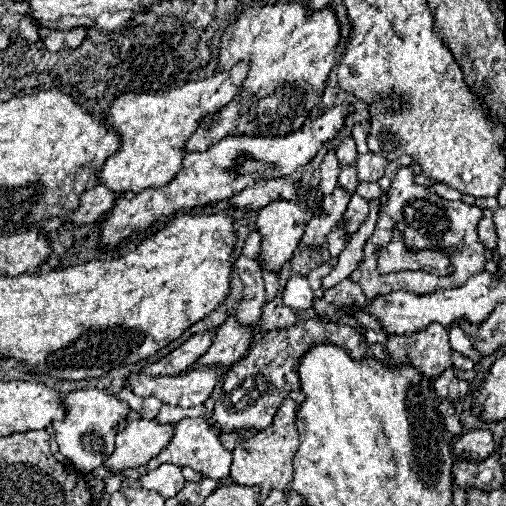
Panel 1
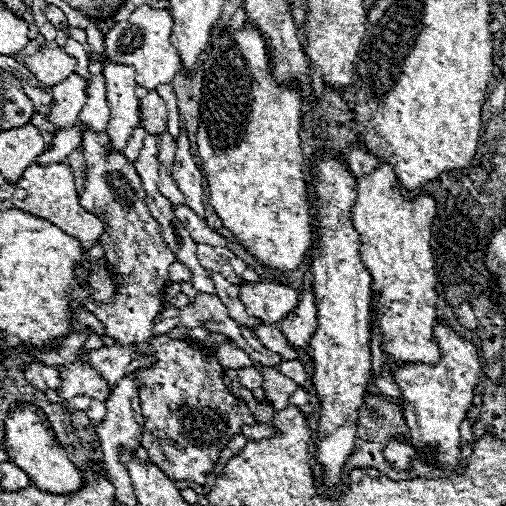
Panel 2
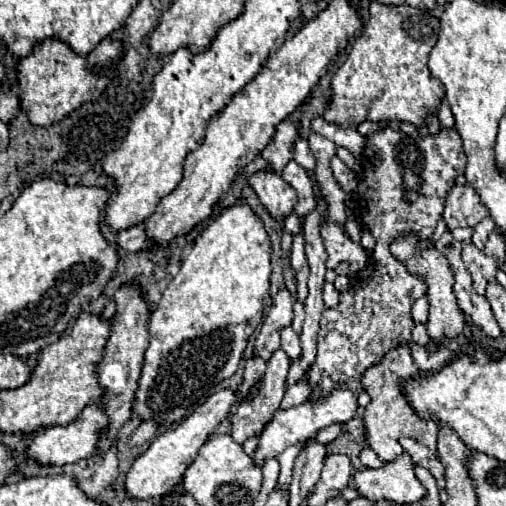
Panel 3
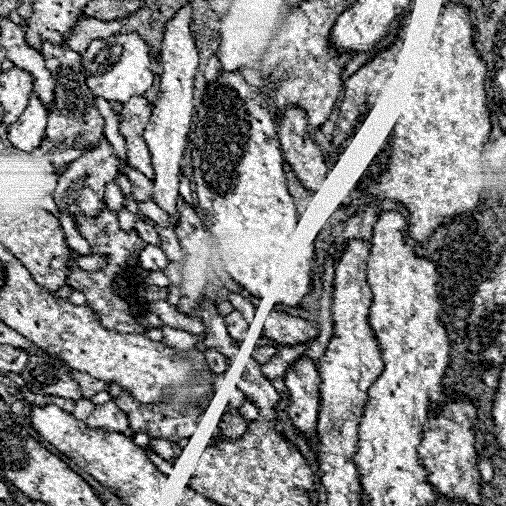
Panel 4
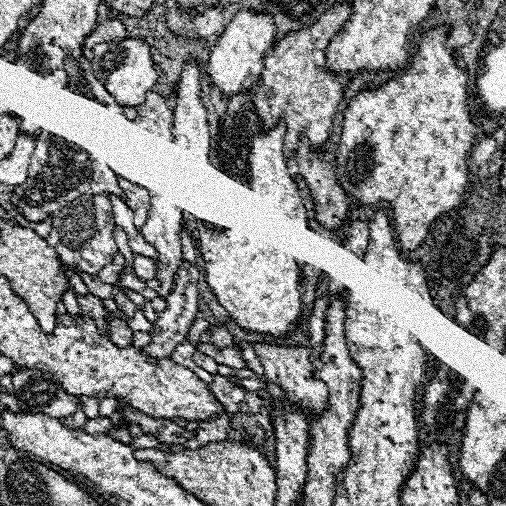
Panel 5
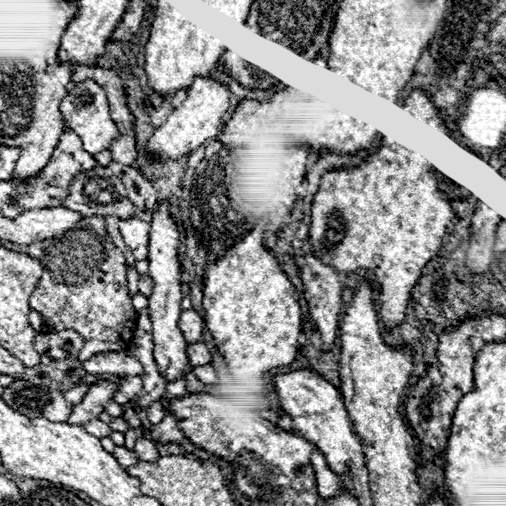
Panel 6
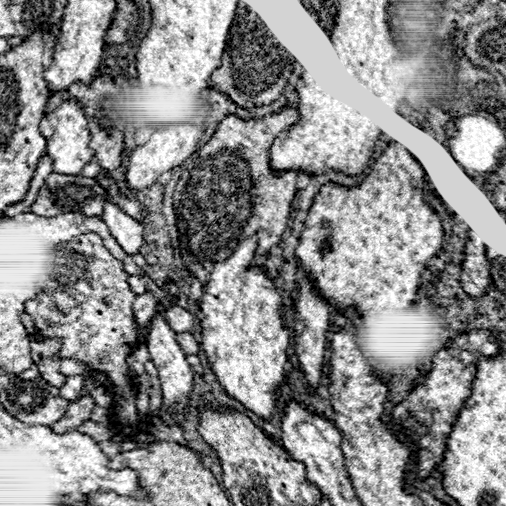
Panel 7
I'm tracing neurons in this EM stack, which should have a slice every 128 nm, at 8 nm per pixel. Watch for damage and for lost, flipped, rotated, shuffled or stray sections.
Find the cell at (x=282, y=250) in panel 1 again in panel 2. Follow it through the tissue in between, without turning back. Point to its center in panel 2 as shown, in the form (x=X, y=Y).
(x=271, y=303)

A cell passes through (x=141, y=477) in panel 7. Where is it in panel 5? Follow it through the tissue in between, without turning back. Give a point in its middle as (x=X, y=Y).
(x=239, y=483)

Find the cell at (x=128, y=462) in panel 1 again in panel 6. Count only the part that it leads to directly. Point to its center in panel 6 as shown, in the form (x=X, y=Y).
(x=84, y=287)

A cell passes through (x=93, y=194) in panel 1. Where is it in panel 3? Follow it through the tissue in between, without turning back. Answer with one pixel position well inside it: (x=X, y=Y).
(x=133, y=239)

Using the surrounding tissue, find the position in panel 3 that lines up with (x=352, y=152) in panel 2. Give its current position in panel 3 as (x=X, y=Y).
(x=113, y=270)

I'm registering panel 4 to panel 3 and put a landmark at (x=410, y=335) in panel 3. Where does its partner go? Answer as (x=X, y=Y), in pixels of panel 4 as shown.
(x=71, y=284)

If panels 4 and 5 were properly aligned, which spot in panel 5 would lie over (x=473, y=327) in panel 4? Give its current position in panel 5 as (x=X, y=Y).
(x=470, y=310)

